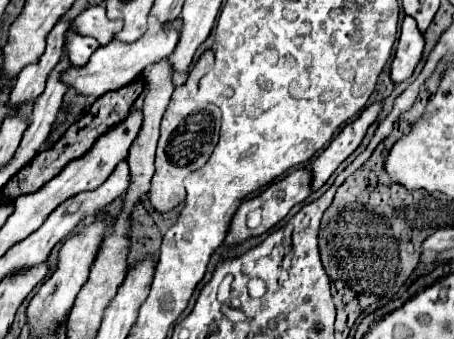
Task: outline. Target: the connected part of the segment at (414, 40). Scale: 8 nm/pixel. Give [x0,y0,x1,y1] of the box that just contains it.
[392,16,424,84]

